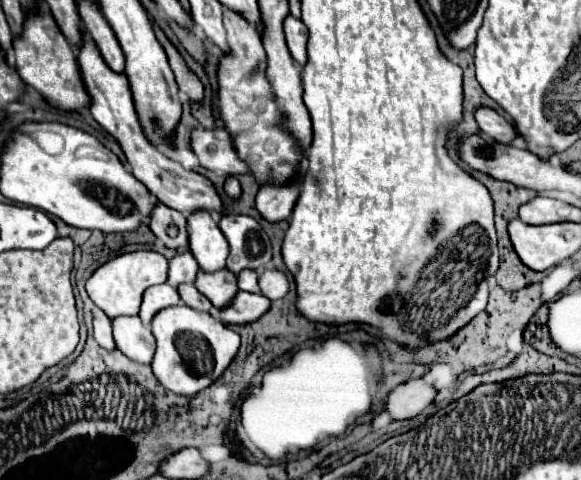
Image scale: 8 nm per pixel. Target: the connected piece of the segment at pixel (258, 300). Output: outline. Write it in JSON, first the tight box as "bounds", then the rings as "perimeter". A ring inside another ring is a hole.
{"bounds":[216,292,270,324],"perimeter":[[[238,292],[234,300],[216,312],[216,316],[226,324],[248,324],[252,320],[258,320],[262,312],[270,308],[270,300],[262,294],[250,294],[250,292]]]}

